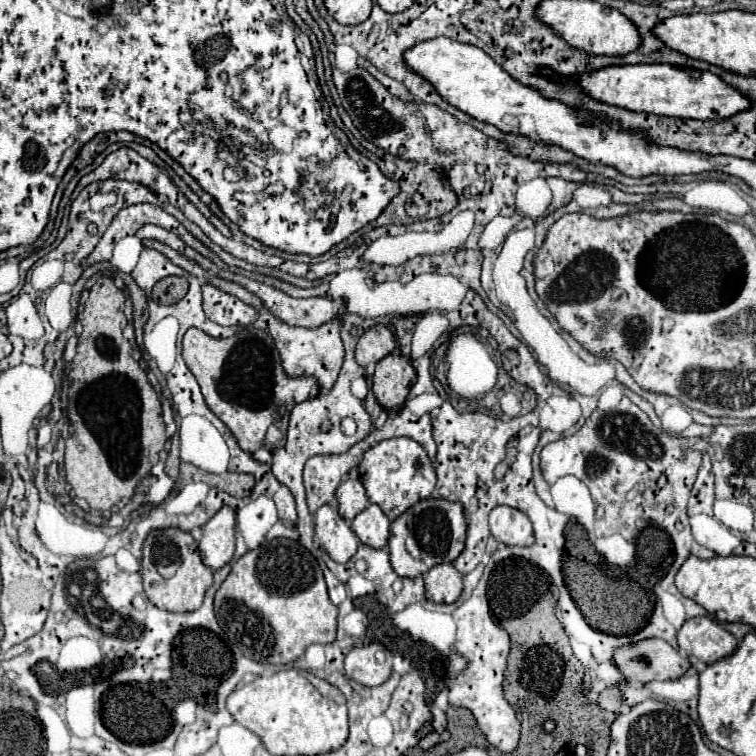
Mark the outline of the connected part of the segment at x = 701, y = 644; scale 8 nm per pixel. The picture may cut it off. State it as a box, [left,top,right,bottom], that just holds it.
[677,616,737,664]

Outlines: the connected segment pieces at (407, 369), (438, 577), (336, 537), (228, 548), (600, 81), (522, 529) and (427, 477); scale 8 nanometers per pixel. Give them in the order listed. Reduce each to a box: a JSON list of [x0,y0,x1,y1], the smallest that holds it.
[[373,352,417,410],[425,564,463,604],[315,504,359,562],[199,506,235,570],[581,64,749,120],[489,506,533,546],[359,436,437,520]]

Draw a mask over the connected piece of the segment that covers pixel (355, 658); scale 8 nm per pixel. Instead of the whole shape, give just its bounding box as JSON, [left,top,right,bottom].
[345,644,393,686]

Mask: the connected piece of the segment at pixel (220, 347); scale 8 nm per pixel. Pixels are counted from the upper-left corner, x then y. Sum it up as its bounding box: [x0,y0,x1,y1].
[183,326,317,454]

